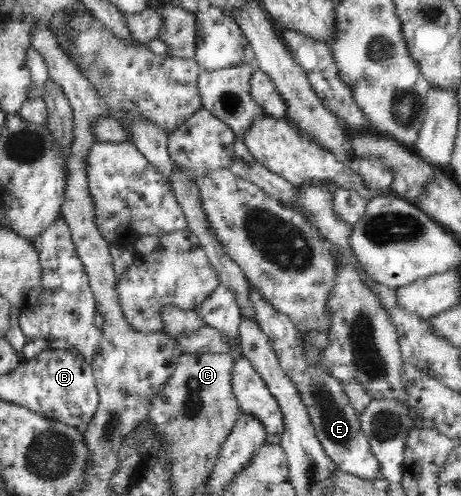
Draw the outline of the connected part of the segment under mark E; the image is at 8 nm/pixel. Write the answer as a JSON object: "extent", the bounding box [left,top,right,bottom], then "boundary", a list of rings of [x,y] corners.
{"extent":[249,284,379,479],"boundary":[[[250,284],[249,299],[255,307],[255,319],[268,336],[273,352],[278,356],[280,369],[287,375],[287,379],[293,382],[304,407],[307,408],[311,424],[314,426],[317,438],[323,445],[326,455],[343,472],[351,473],[362,479],[379,478],[378,460],[372,453],[368,438],[362,431],[360,417],[350,405],[350,398],[345,393],[344,386],[333,379],[330,373],[311,363],[311,359],[305,355],[303,348],[303,339],[301,339],[303,332],[295,326],[290,316],[275,310]]]}

